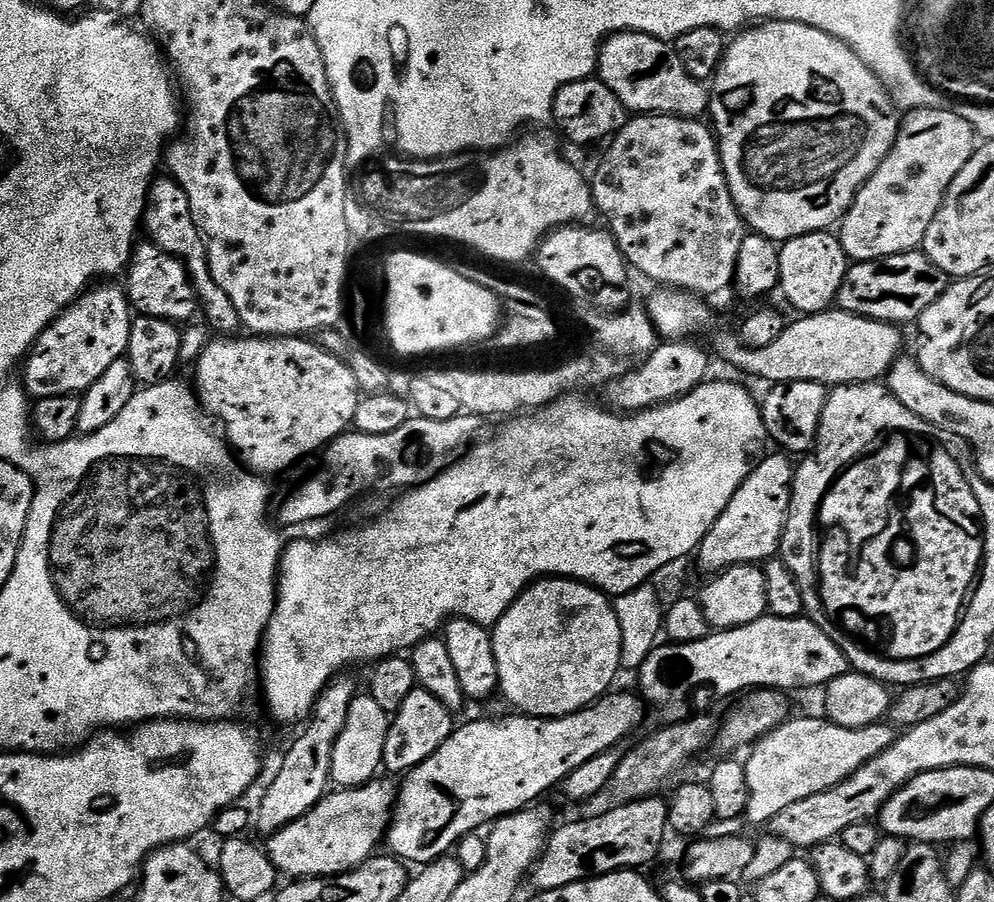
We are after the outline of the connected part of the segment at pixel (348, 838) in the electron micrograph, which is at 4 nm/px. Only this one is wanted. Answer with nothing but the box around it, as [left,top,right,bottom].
[266,778,397,878]

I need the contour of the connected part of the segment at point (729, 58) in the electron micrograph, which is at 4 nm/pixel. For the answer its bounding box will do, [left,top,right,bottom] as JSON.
[708,20,902,242]

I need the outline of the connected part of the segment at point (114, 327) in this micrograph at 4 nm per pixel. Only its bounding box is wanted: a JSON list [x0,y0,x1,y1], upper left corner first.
[22,282,134,400]

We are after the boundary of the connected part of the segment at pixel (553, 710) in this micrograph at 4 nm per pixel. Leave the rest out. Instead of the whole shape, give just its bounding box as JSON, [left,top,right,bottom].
[491,578,622,718]

